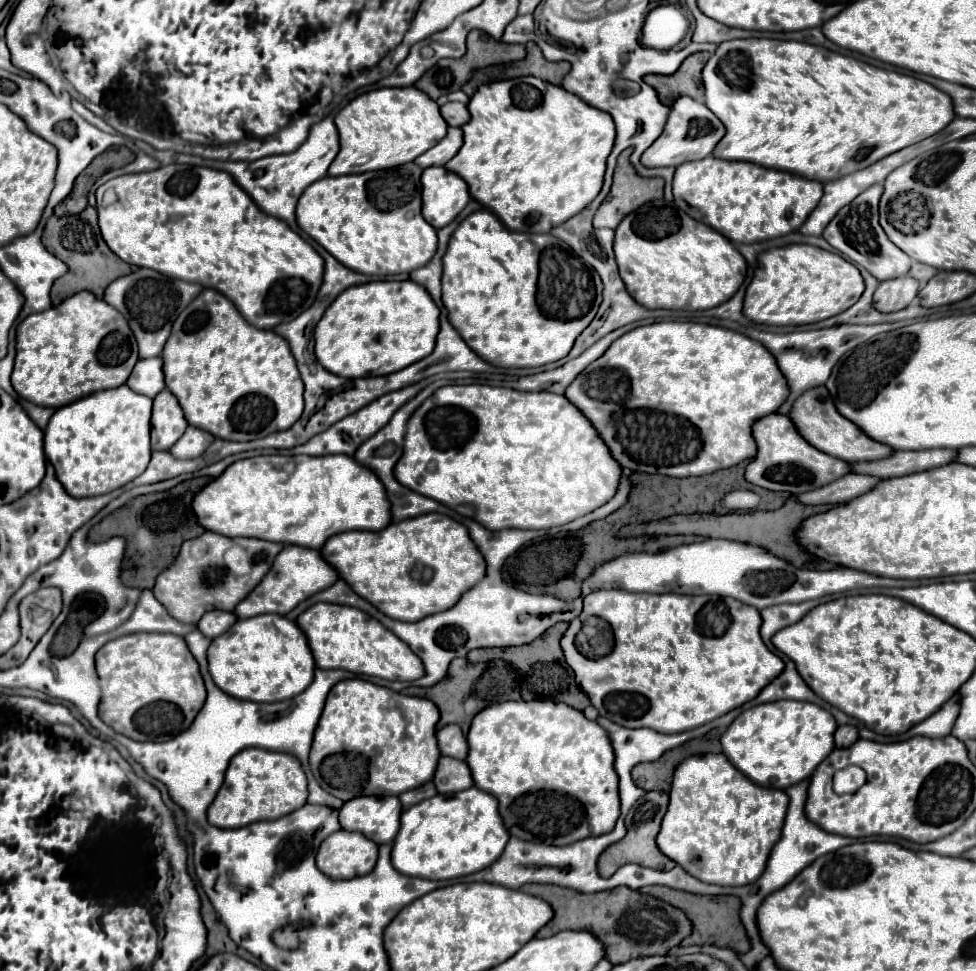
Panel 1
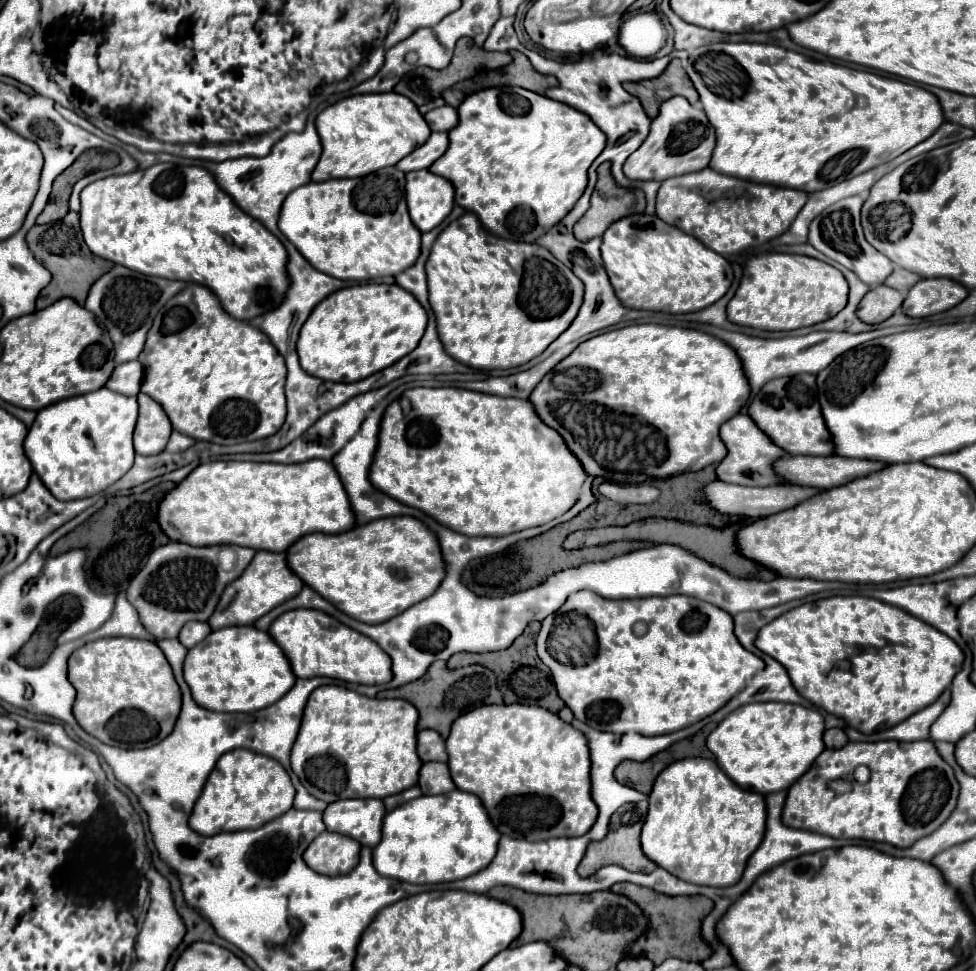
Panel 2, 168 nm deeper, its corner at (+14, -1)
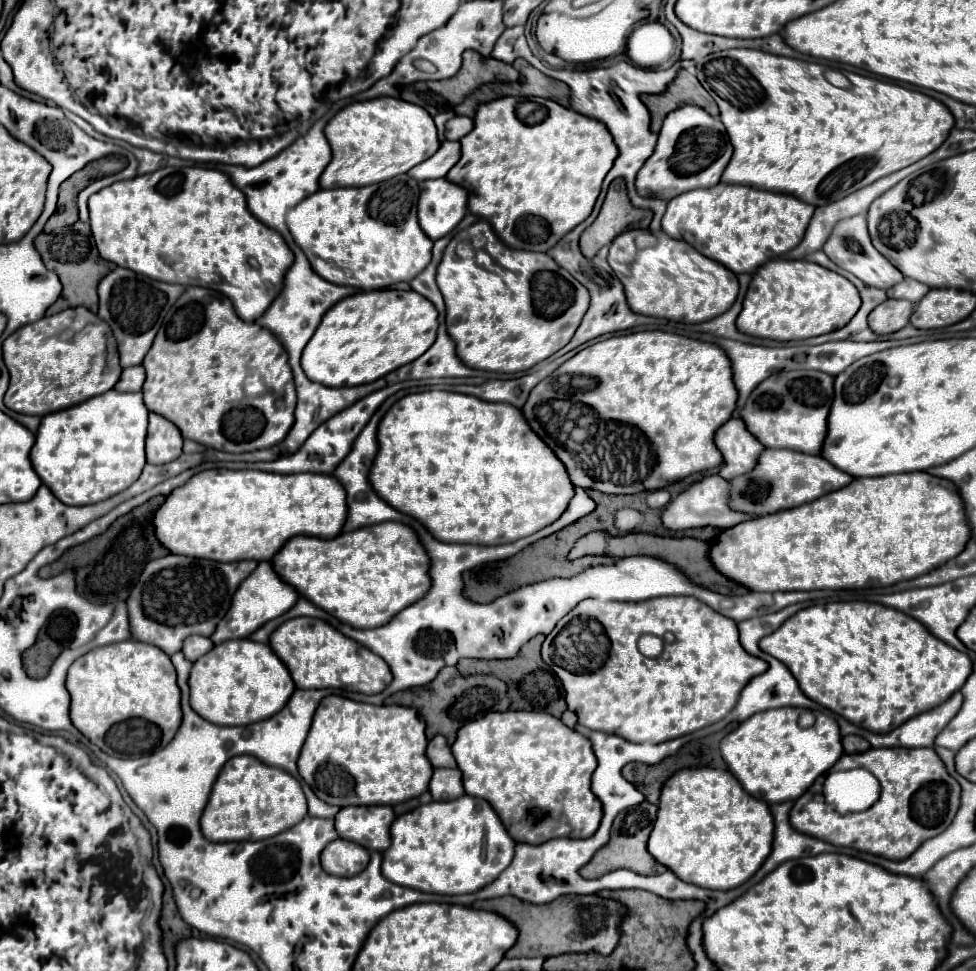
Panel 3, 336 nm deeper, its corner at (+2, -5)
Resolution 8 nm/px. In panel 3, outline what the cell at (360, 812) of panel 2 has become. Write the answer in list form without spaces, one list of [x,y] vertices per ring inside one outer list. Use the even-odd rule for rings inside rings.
[[[390,805],[344,807],[336,815],[336,831],[342,839],[382,853],[390,845],[390,825],[394,819],[396,815]]]

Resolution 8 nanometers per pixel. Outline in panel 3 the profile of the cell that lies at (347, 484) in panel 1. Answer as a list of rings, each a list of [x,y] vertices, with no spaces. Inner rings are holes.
[[[210,469],[192,475],[184,485],[176,487],[162,507],[154,513],[156,539],[174,555],[186,555],[196,559],[210,559],[220,563],[254,559],[270,561],[276,551],[294,535],[312,535],[320,539],[336,537],[346,521],[346,493],[342,485],[332,477],[320,477],[320,473],[300,475],[276,475],[264,471],[228,471]]]

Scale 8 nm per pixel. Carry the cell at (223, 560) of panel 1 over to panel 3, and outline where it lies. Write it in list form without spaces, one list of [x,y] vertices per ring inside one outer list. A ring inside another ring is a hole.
[[[166,555],[156,561],[150,561],[142,575],[140,581],[134,585],[130,591],[130,597],[126,601],[128,605],[128,615],[130,615],[130,631],[136,641],[156,645],[162,649],[166,655],[174,655],[180,651],[182,641],[188,635],[204,635],[210,637],[218,625],[218,621],[226,615],[230,607],[230,599],[238,585],[258,567],[256,561],[236,561],[236,563],[216,563],[216,561],[206,561],[206,559],[192,559],[184,555]]]

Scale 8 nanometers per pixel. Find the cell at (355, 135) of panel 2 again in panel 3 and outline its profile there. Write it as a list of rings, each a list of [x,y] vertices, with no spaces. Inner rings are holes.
[[[394,97],[356,101],[338,111],[324,131],[332,147],[332,161],[320,177],[322,189],[364,187],[392,179],[408,173],[412,167],[432,157],[440,147],[436,125],[428,111]]]

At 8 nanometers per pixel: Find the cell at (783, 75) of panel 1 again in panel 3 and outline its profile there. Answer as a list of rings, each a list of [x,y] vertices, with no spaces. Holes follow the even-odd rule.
[[[726,49],[726,51],[712,53],[712,55],[704,57],[704,59],[698,59],[696,61],[696,77],[706,87],[706,91],[712,95],[716,105],[720,107],[720,119],[722,119],[722,123],[724,123],[724,127],[728,131],[728,137],[732,141],[732,147],[734,147],[732,161],[728,163],[726,171],[722,173],[722,181],[728,183],[728,185],[750,185],[750,187],[756,187],[756,189],[784,193],[784,195],[792,195],[794,193],[792,197],[800,197],[800,201],[806,201],[812,207],[820,207],[820,205],[828,205],[828,203],[840,201],[840,199],[848,197],[850,193],[854,193],[856,189],[860,189],[862,185],[870,185],[870,183],[874,183],[880,177],[886,177],[886,175],[890,175],[894,171],[900,171],[900,169],[920,161],[922,157],[926,157],[932,151],[936,151],[946,141],[950,129],[954,127],[954,121],[952,121],[952,115],[948,113],[948,107],[942,105],[940,101],[920,93],[920,91],[912,91],[912,89],[900,87],[900,85],[890,83],[890,81],[882,81],[882,79],[874,79],[874,77],[864,77],[864,75],[850,73],[850,71],[844,71],[844,75],[852,83],[850,89],[840,89],[840,87],[830,85],[826,81],[826,77],[824,77],[824,67],[820,63],[810,63],[810,61],[770,55],[770,53],[764,53],[764,51],[758,51],[758,49]],[[754,79],[760,83],[760,87],[764,89],[764,93],[768,97],[754,97]],[[848,161],[854,161],[854,175],[830,175],[834,169],[838,169],[840,165],[844,165]]]

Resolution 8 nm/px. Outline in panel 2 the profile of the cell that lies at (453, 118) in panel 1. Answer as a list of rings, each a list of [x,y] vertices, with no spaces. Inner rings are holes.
[[[444,105],[444,107],[436,107],[436,109],[428,111],[424,115],[424,119],[432,131],[450,131],[458,123],[458,113],[454,107]]]

